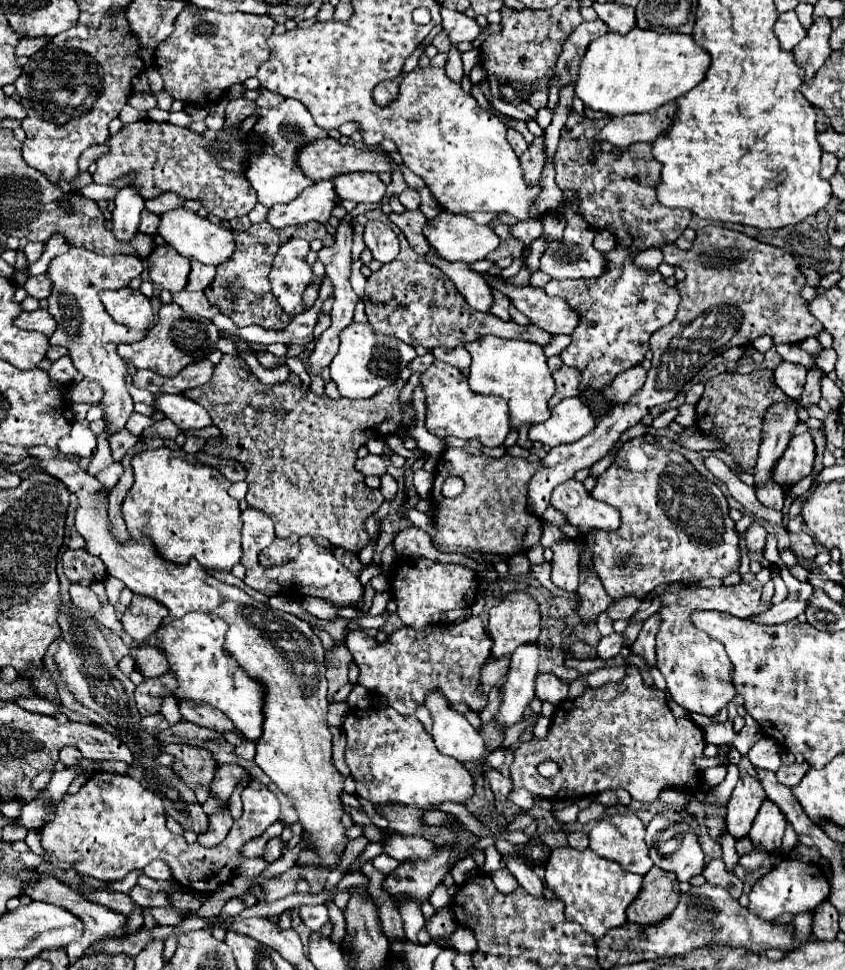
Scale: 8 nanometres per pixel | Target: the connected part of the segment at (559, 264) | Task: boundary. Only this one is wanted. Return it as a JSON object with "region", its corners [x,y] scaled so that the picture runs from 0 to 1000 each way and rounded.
{"region":[[[670,209],[667,222],[672,228],[667,242],[665,242],[665,246],[656,246],[646,253],[646,257],[639,265],[639,279],[649,281],[653,288],[701,288],[705,284],[712,284],[712,279],[717,277],[717,271],[715,271],[715,263],[701,255],[703,238],[689,226],[689,222],[684,222],[679,218],[679,213],[675,209]]]}

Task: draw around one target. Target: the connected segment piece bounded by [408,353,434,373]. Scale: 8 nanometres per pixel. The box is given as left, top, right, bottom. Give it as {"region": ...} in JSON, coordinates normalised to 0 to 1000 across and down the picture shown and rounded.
{"region":[[[504,364],[502,368],[492,368],[483,378],[485,378],[490,385],[492,385],[492,382],[495,382],[495,385],[499,385],[499,382],[504,382],[504,380],[509,378],[509,374],[511,374],[511,372],[514,372],[514,368],[511,368],[509,364]]]}

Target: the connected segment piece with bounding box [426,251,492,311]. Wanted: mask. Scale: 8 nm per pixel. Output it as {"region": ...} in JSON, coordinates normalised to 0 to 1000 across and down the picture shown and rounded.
{"region":[[[516,259],[504,261],[504,269],[514,275],[521,275],[525,284],[533,286],[533,290],[540,294],[544,304],[551,308],[551,312],[566,321],[578,321],[578,312],[582,312],[582,302],[575,292],[575,288],[563,281],[554,271],[547,269],[528,269],[516,263]]]}

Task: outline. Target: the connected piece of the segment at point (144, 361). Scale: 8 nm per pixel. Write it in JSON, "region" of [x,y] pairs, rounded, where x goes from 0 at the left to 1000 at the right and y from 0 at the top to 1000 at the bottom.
{"region":[[[201,312],[189,316],[187,331],[180,339],[175,339],[173,347],[161,354],[142,354],[140,366],[144,370],[154,370],[163,380],[178,380],[187,382],[194,389],[206,389],[232,370],[244,370],[253,362],[253,354],[258,352],[258,347],[258,339],[249,329],[222,325],[208,312]]]}

